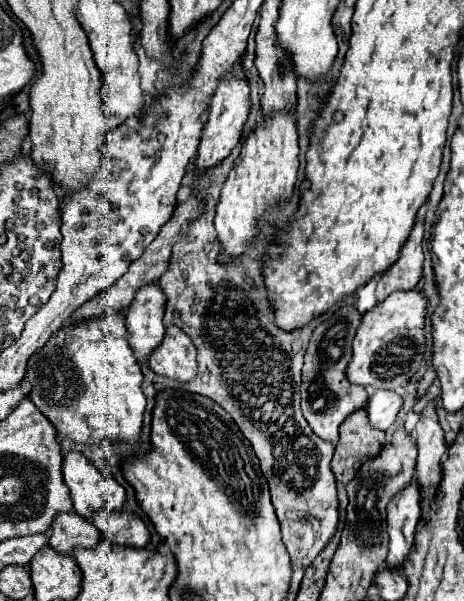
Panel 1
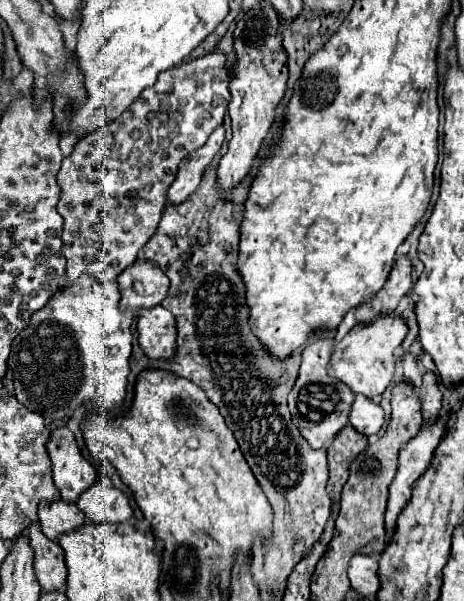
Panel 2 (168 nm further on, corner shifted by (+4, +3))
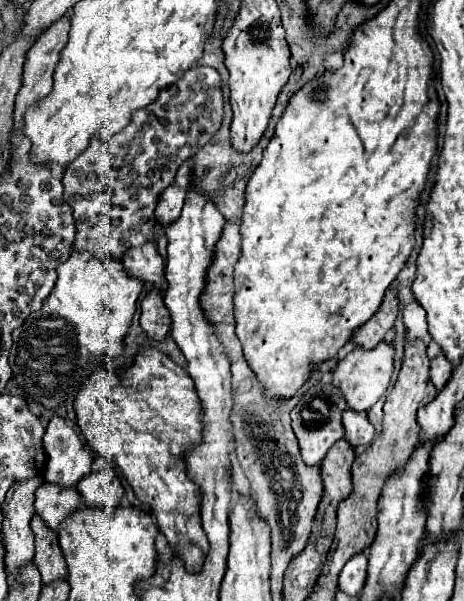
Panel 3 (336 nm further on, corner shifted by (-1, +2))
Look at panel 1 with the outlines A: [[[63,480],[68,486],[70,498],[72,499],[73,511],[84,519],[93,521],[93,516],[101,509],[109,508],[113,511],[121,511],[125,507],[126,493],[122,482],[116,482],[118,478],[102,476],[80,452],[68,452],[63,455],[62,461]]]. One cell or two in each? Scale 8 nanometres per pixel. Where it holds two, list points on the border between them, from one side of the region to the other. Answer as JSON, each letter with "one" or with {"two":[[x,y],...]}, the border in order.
{"A":"one"}

